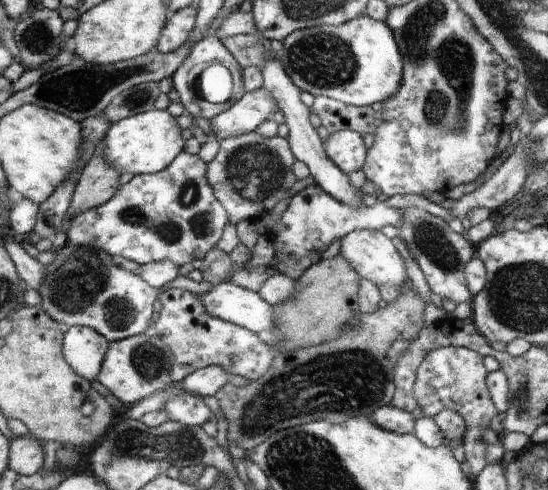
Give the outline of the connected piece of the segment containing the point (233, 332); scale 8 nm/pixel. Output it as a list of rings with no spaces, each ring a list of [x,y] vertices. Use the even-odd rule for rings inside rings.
[[[170,288],[158,294],[162,309],[153,320],[157,336],[170,348],[173,362],[170,369],[172,384],[180,383],[196,369],[216,365],[228,374],[239,374],[246,380],[258,380],[273,363],[274,350],[257,334],[213,317],[206,312],[199,296],[183,289]]]

